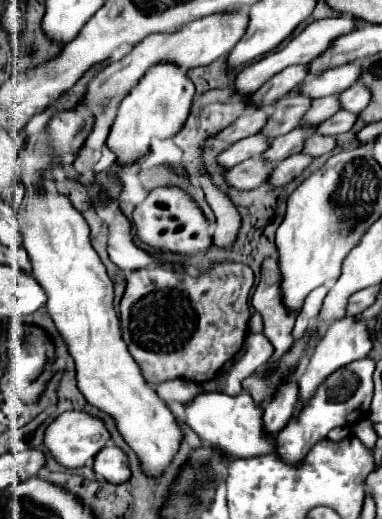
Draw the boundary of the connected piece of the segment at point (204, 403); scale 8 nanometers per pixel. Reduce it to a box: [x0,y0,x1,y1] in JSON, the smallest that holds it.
[184,391,274,459]

